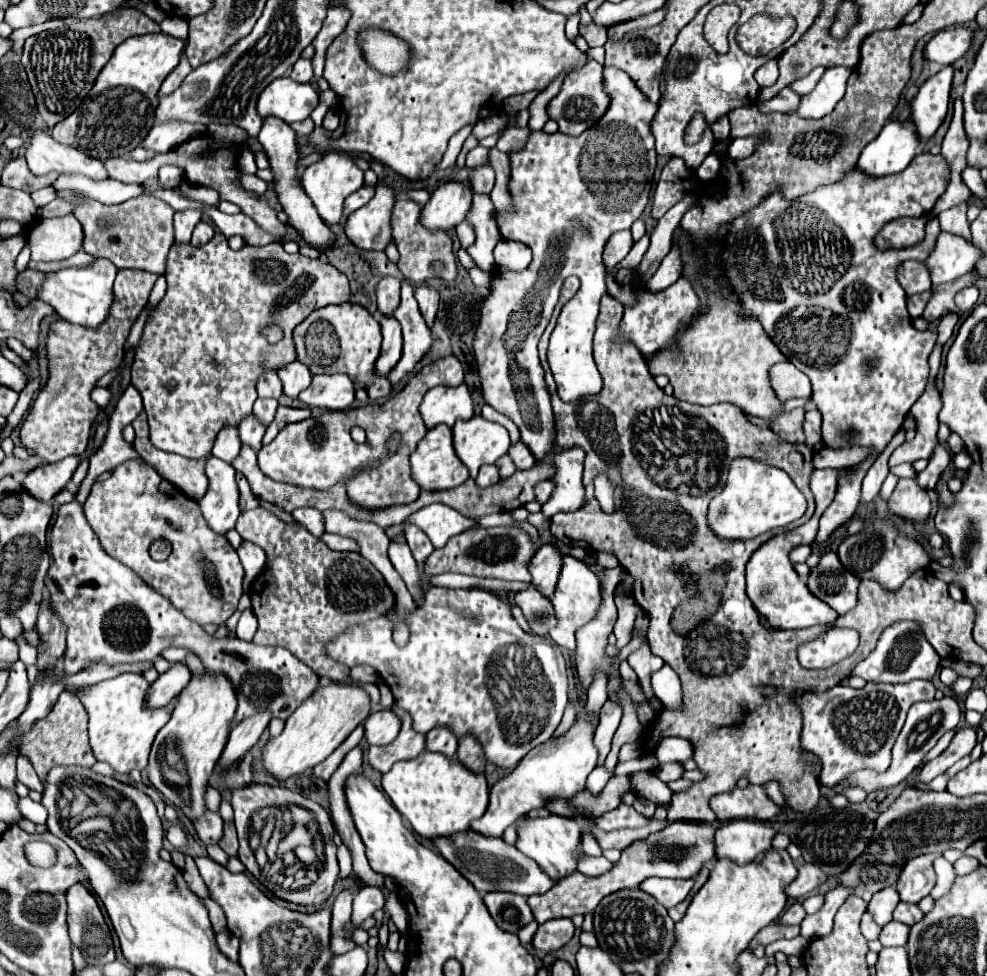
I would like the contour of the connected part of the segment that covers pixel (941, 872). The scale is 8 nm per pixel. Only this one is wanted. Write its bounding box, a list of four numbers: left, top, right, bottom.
[929,857,955,899]

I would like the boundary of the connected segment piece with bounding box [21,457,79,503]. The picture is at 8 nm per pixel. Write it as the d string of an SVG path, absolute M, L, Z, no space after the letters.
M65 457L57 463L41 465L29 471L21 485L31 497L37 497L39 501L47 503L67 485L77 465L79 465L79 457Z

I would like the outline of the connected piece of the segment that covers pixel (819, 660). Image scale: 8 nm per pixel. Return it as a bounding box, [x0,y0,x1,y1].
[798,629,859,669]

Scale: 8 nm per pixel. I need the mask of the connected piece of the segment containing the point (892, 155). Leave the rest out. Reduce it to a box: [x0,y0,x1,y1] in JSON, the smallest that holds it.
[857,121,923,177]

